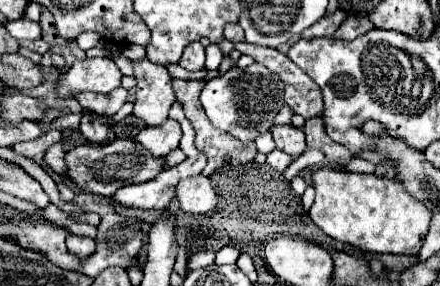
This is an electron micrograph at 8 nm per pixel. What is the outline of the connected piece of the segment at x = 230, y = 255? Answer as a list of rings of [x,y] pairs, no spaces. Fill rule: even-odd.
[[[223,247],[221,251],[217,251],[217,257],[215,257],[215,263],[221,265],[221,263],[235,263],[239,257],[239,251],[235,247]]]

